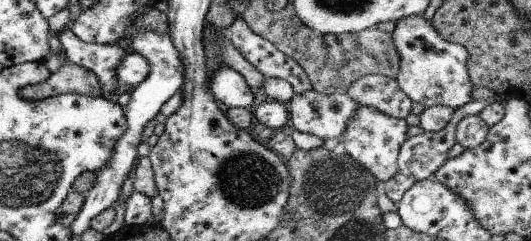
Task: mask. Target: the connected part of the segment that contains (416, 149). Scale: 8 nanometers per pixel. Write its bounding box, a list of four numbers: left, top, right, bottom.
[381,96,500,204]

